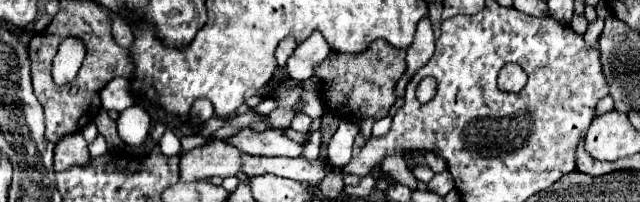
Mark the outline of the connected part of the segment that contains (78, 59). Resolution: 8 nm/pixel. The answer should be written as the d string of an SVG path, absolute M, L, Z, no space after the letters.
M66 38L53 59L52 77L56 84L68 84L76 78L84 60L84 44L78 38Z

